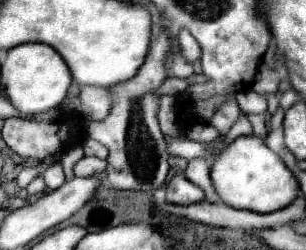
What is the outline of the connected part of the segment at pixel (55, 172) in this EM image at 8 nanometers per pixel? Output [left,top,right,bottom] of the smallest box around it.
[43,162,65,190]

